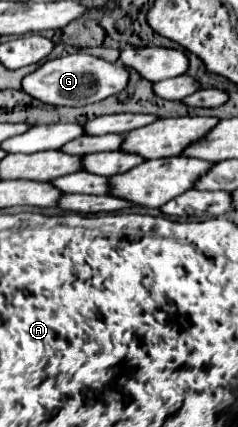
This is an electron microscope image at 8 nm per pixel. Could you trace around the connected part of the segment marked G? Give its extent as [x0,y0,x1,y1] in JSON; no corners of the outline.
[22,53,130,107]

